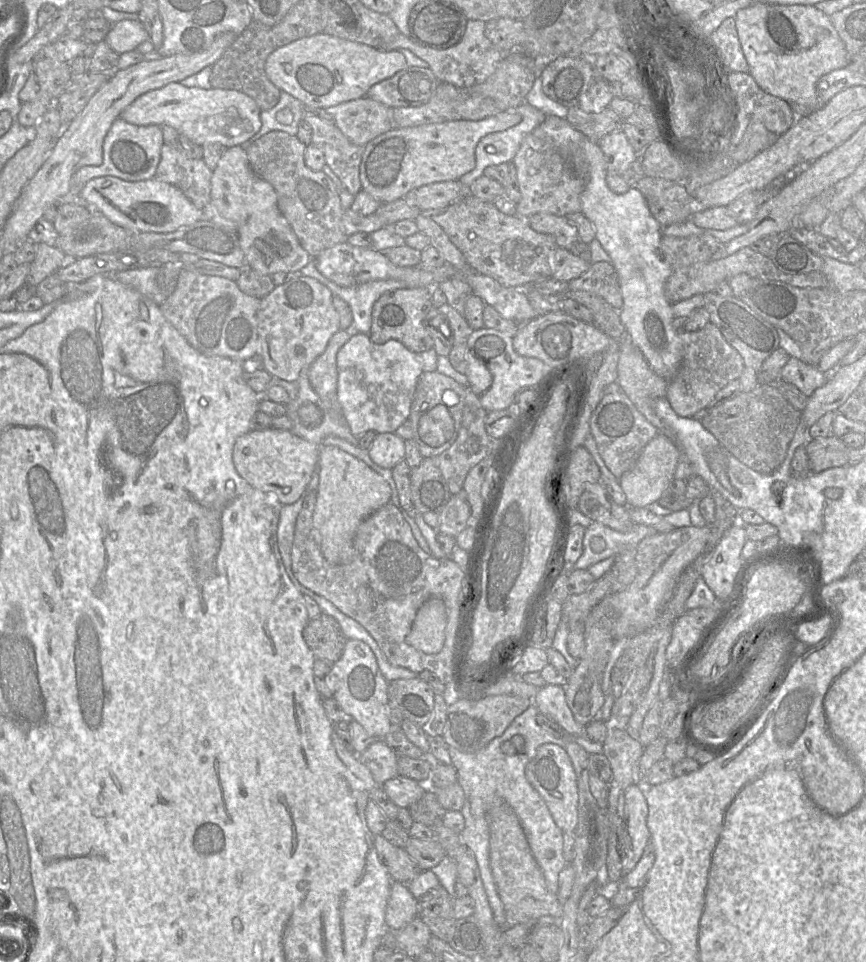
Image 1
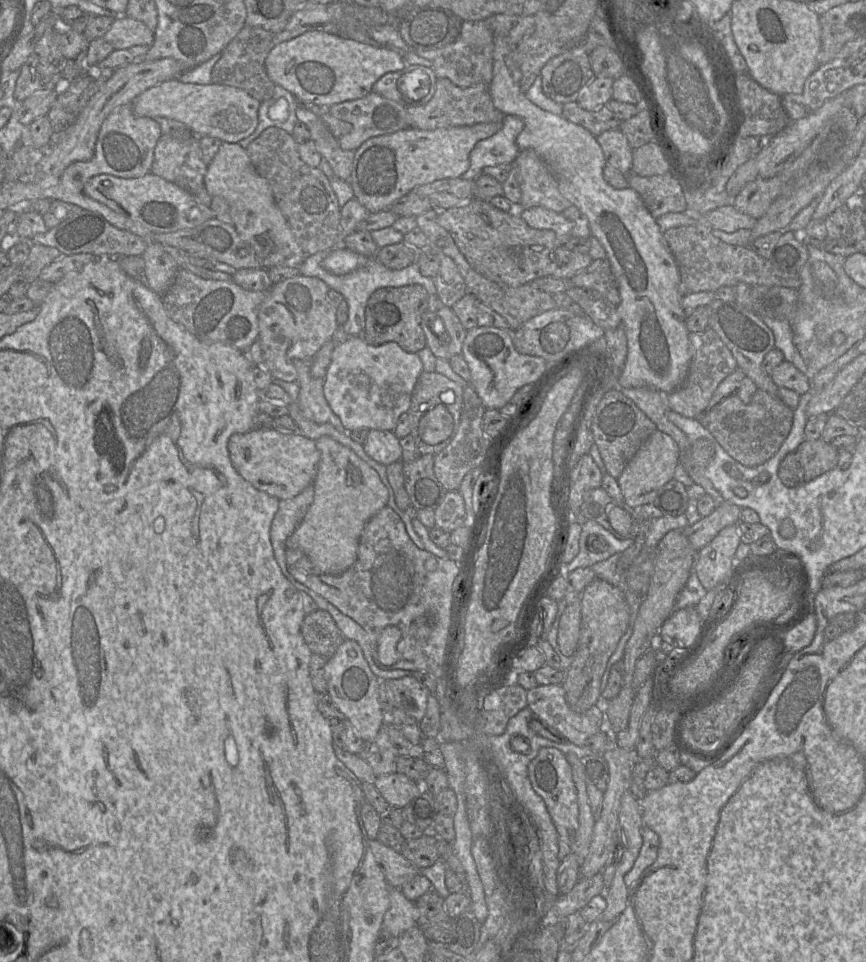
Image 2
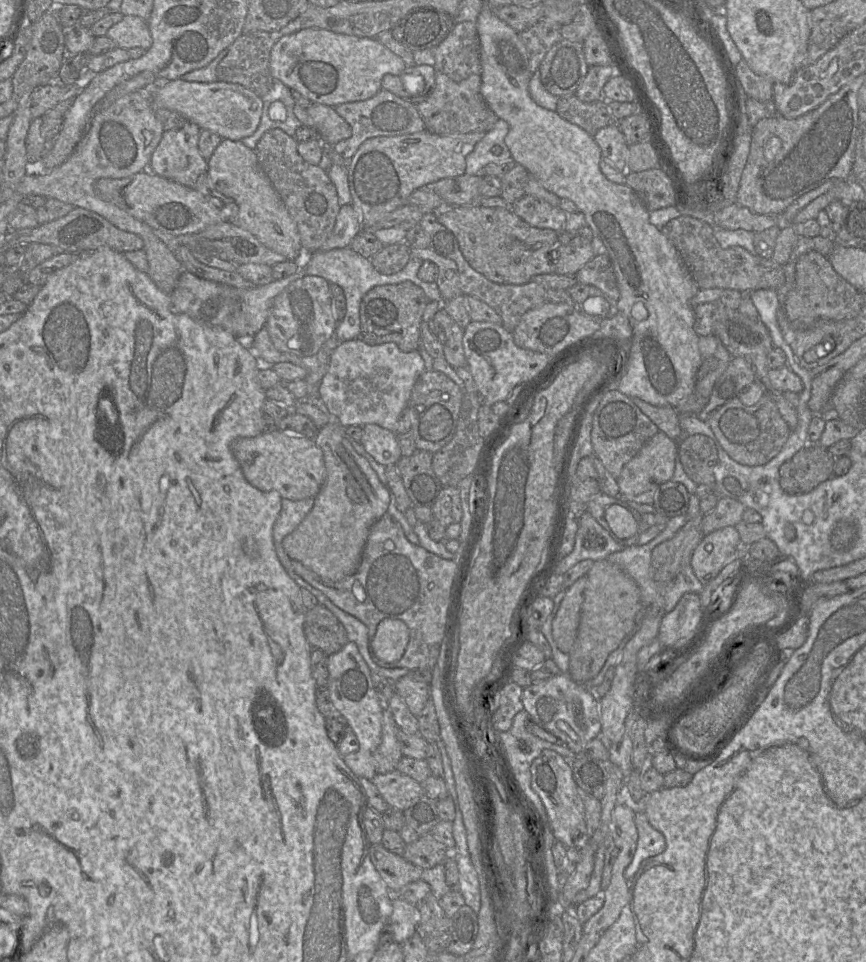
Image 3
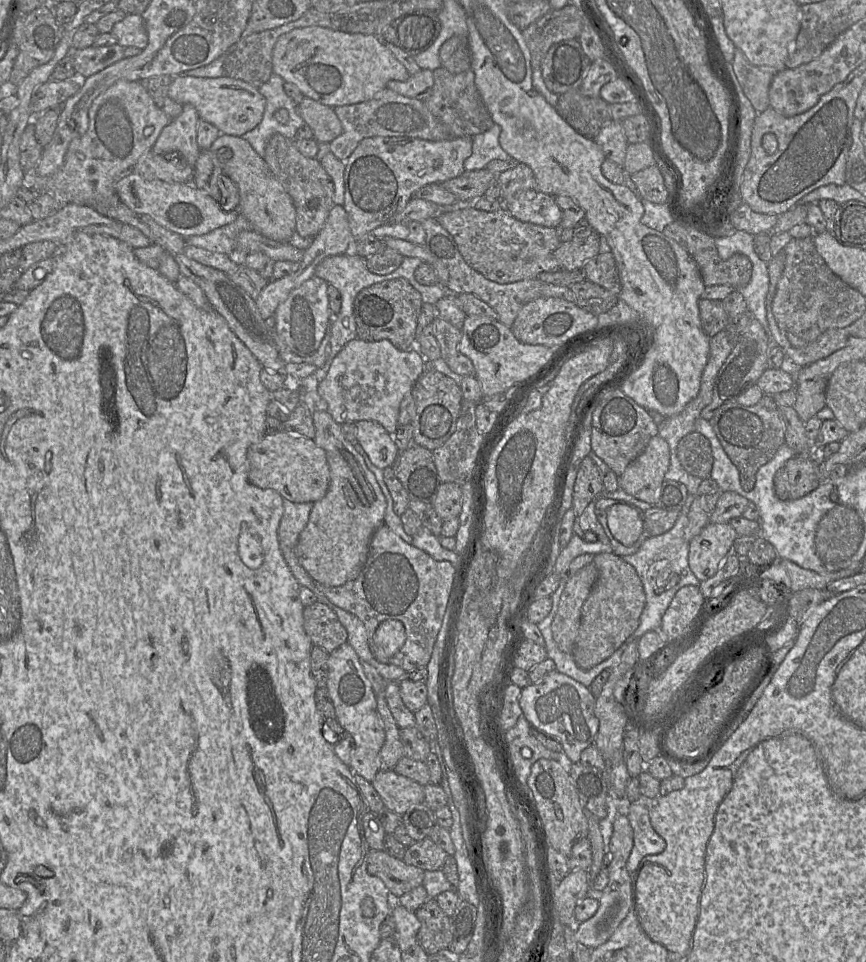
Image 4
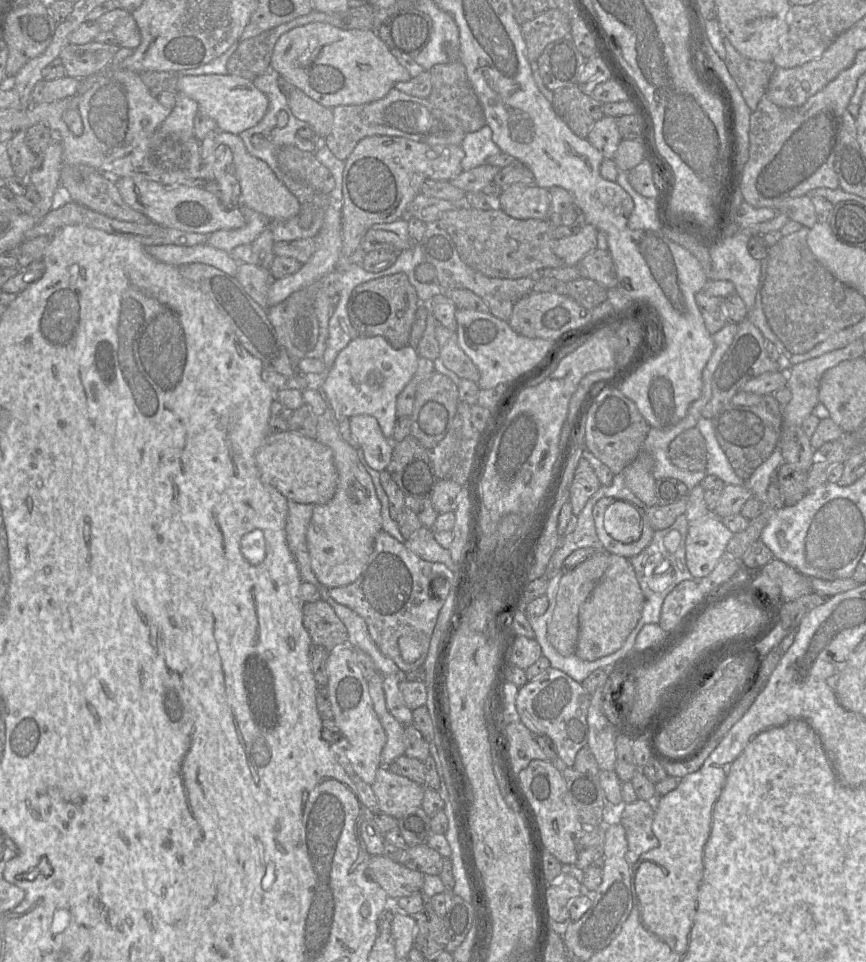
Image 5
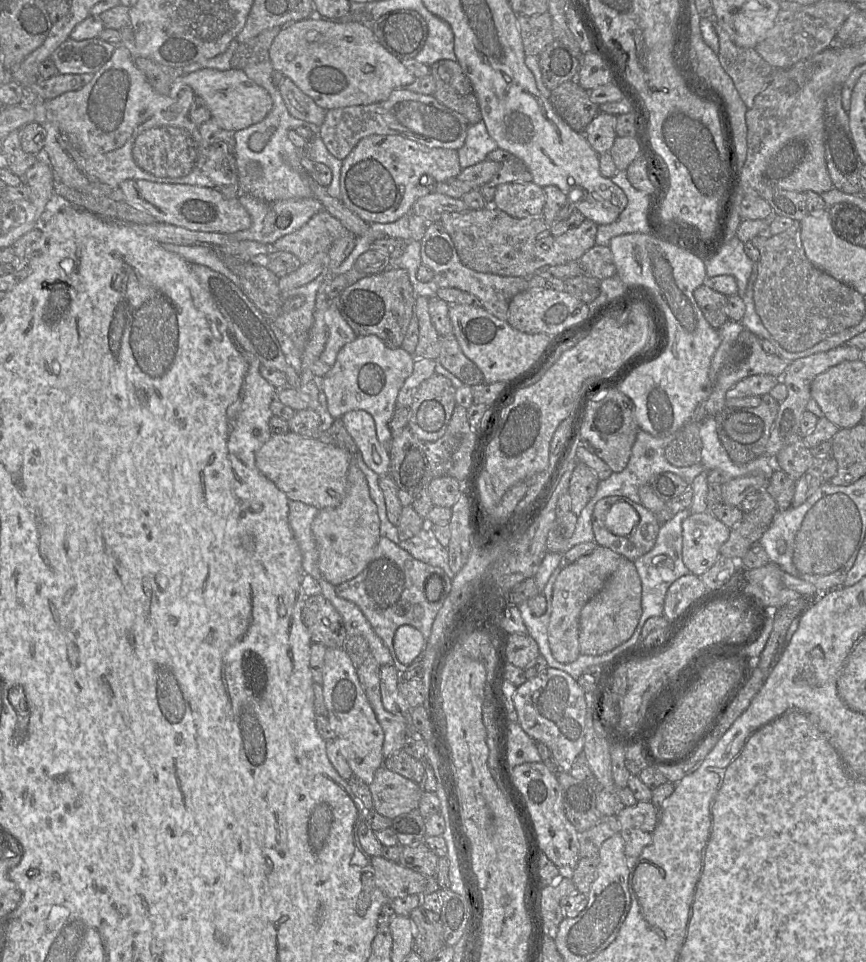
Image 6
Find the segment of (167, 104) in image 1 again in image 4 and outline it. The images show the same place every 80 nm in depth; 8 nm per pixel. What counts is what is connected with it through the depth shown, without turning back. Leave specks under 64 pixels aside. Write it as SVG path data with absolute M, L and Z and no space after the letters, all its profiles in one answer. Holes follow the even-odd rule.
M226 76L219 78L174 77L168 96L181 105L192 105L201 120L214 125L220 134L230 136L243 136L258 126L266 107L266 99L258 88L242 80Z

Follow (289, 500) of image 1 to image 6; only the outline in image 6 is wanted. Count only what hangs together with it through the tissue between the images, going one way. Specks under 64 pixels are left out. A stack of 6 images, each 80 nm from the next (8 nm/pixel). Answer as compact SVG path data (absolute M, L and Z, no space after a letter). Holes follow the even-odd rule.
M291 431L272 435L255 454L256 467L289 500L323 509L338 506L346 494L347 474L352 454L338 444L327 444Z

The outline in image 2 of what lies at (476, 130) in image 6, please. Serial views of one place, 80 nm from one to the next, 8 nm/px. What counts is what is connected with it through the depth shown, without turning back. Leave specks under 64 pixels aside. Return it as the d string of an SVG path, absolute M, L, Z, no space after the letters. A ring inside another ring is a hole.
M504 116L501 129L489 138L475 144L470 152L469 169L461 178L474 181L487 166L513 163L519 153L516 138L524 122L517 116Z

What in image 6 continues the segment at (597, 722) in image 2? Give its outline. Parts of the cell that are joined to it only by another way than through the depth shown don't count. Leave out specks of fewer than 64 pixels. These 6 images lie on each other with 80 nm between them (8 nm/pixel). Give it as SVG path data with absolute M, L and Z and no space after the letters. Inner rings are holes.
M548 667L518 686L513 696L513 702L518 715L517 722L524 732L535 742L543 743L550 749L558 765L558 771L569 772L575 758L583 751L585 743L586 693L577 681L562 670Z

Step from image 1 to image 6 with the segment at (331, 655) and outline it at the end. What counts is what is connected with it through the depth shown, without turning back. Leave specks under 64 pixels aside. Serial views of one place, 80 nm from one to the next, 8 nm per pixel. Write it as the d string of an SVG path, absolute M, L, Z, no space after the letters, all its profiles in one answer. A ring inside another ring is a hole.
M323 595L305 598L301 619L312 643L320 643L327 649L343 648L347 638L343 619Z

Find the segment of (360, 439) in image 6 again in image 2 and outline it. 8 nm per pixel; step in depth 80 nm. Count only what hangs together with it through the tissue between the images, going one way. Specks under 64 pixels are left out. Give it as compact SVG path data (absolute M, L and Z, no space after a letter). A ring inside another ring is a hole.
M369 430L363 448L369 457L385 466L402 459L400 439L392 431Z

